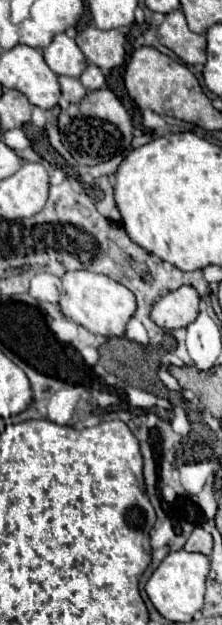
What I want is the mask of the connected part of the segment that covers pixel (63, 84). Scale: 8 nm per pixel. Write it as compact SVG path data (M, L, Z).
M58 76L58 82L60 82L60 88L62 88L62 96L68 100L68 102L80 102L86 94L86 88L82 86L82 82L78 78L72 78L72 76Z

